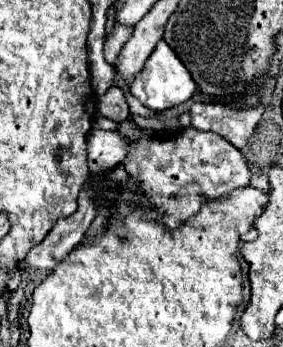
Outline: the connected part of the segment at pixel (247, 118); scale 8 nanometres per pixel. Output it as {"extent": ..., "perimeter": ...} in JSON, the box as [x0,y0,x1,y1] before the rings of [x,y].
{"extent":[189,104,263,148],"perimeter":[[[193,104],[189,112],[193,118],[191,126],[217,132],[233,146],[243,148],[263,114],[263,106],[229,108],[223,104]]]}

